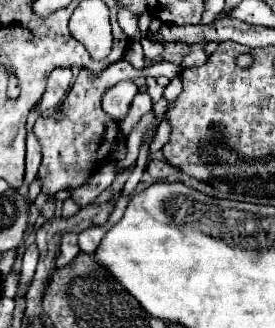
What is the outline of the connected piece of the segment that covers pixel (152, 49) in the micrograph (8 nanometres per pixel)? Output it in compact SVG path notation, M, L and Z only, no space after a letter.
M140 27L140 35L142 35L140 45L142 45L142 49L144 49L144 55L150 57L150 59L156 59L156 57L162 53L162 45L152 43L150 39L146 39L146 31L142 31L142 27Z

